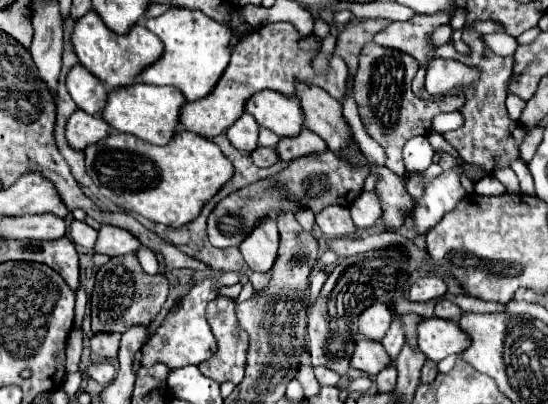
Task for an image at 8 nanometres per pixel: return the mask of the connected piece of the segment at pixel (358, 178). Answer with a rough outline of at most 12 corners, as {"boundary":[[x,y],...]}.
{"boundary":[[330,150],[218,202],[206,232],[240,246],[264,218],[350,208],[366,170]]}

